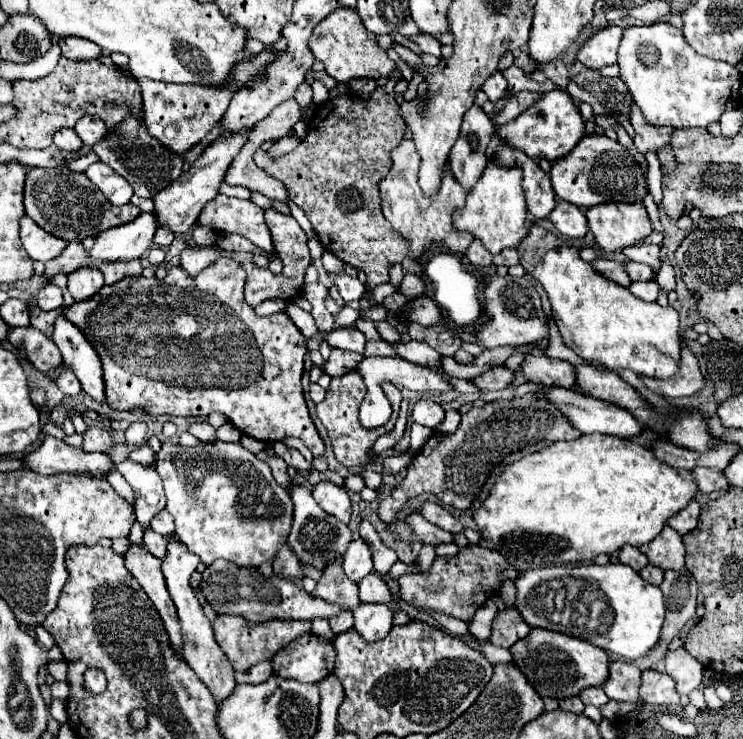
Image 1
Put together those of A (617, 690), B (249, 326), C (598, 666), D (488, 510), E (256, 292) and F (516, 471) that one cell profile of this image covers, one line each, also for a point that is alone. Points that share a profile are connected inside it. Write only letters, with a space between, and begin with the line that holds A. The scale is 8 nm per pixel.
A
B
C
D F
E

